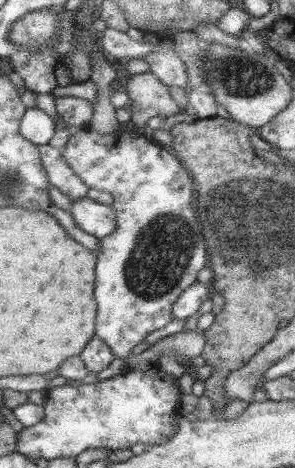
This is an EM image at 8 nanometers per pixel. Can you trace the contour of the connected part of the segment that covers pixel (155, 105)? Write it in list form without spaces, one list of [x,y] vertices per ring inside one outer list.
[[[151,72],[128,75],[127,78],[123,79],[126,87],[125,92],[132,101],[132,105],[126,108],[131,110],[131,122],[134,123],[137,128],[145,127],[148,120],[153,116],[167,117],[177,115],[181,111],[178,103],[169,93],[169,86],[162,84],[162,81]]]

